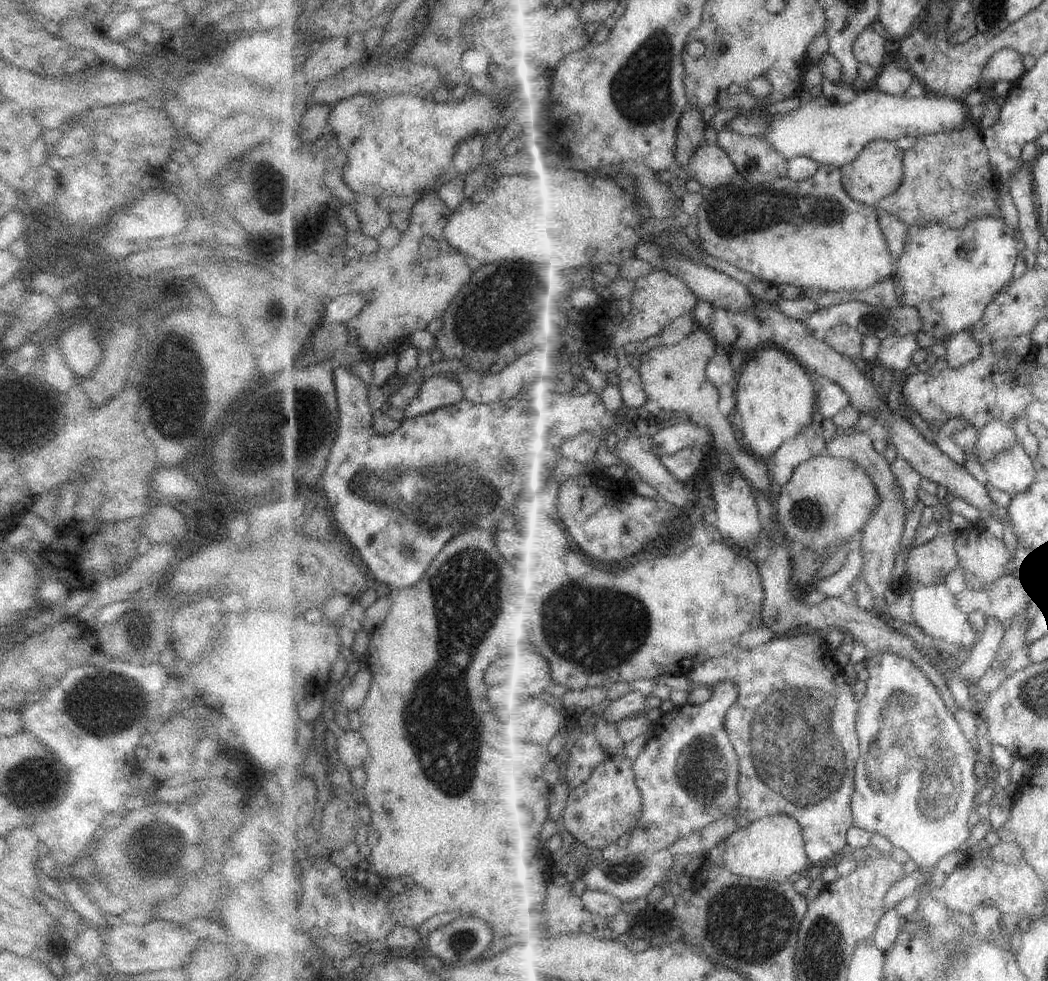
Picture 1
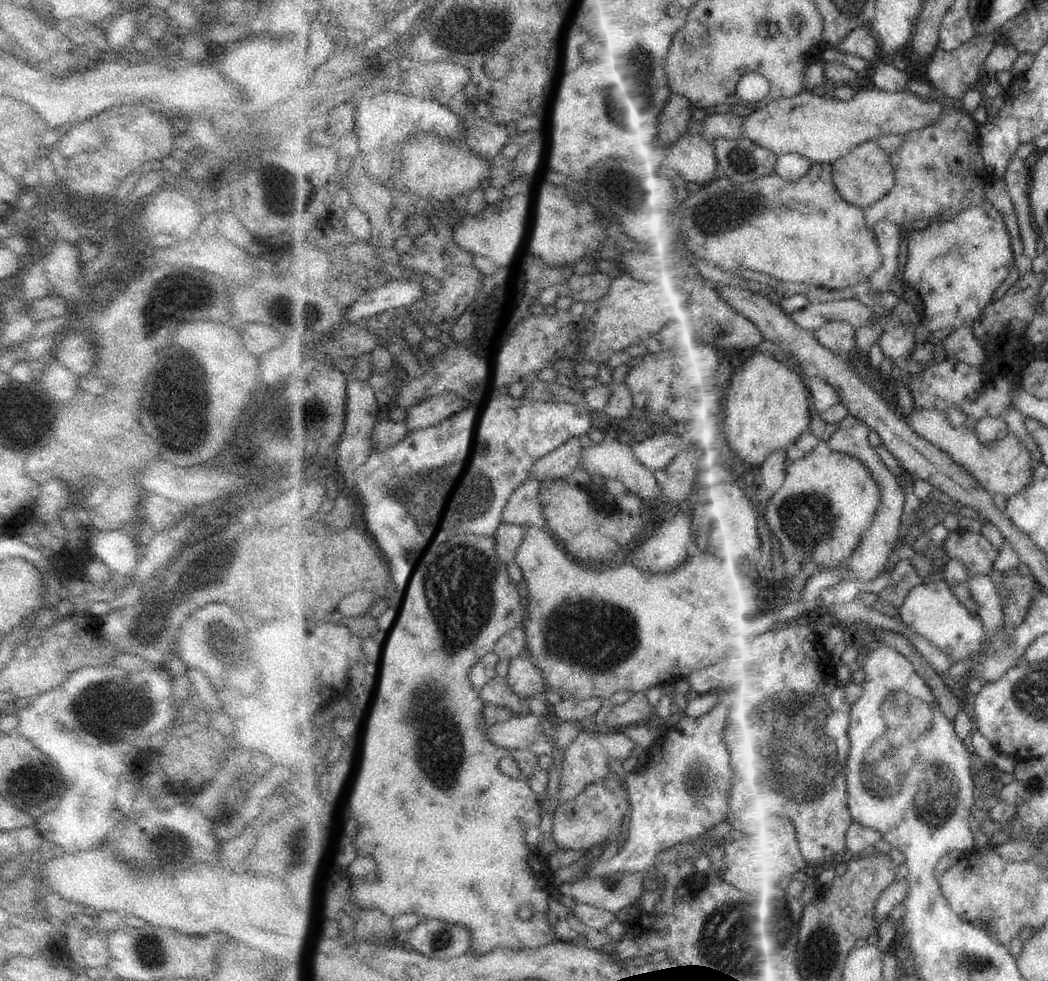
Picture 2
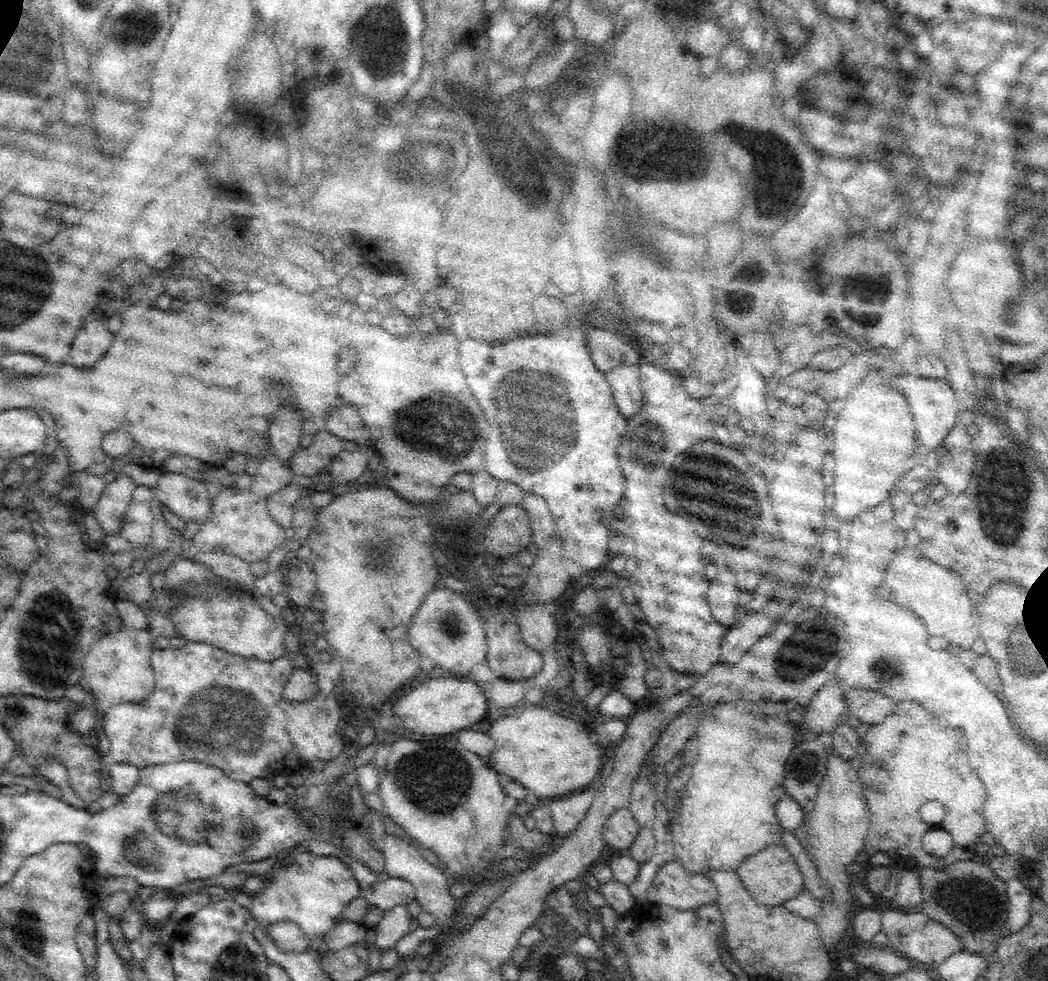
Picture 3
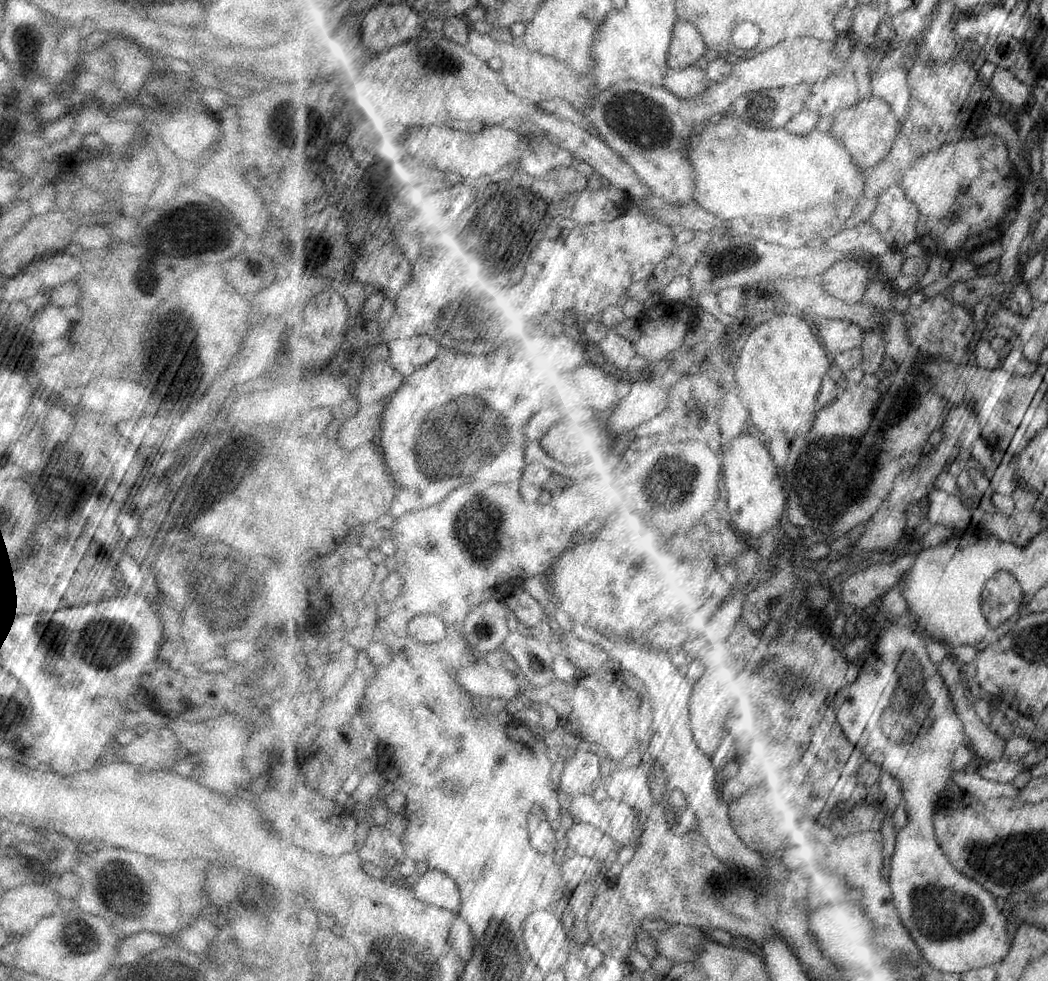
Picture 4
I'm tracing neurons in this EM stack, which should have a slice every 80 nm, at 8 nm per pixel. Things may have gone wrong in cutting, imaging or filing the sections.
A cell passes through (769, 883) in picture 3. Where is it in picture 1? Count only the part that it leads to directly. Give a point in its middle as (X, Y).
(879, 171)

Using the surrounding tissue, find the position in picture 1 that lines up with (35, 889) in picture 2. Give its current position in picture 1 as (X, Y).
(26, 887)

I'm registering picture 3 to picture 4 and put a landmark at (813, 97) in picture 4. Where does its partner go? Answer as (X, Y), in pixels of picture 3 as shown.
(808, 823)

